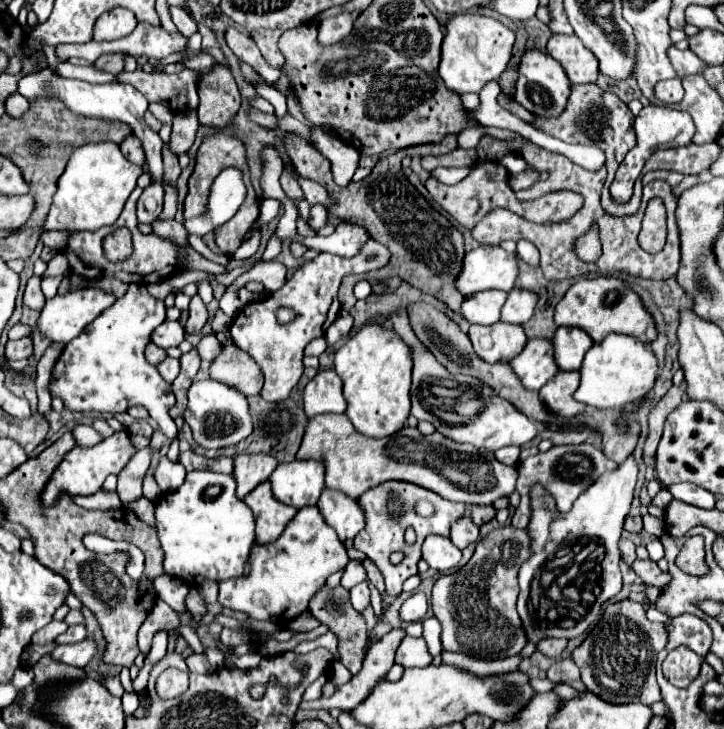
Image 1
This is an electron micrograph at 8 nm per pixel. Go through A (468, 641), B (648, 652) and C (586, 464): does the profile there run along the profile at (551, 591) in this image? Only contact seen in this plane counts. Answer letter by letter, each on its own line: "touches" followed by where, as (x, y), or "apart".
A: touches (518, 587)
B: touches (601, 616)
C: touches (529, 496)

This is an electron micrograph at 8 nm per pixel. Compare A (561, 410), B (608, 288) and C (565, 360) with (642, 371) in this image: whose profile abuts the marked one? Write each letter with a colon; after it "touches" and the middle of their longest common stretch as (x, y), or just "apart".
A: touches (575, 390)
B: touches (623, 335)
C: touches (584, 355)

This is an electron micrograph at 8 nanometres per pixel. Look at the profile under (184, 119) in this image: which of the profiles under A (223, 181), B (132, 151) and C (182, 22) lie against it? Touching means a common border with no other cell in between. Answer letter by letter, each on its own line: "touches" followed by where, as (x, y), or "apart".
A: apart
B: apart
C: apart

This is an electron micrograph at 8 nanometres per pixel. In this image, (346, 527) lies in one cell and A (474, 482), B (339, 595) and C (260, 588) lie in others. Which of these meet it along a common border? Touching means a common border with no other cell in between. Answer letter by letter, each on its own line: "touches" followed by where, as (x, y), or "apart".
A: touches (341, 491)
B: apart
C: touches (328, 524)

